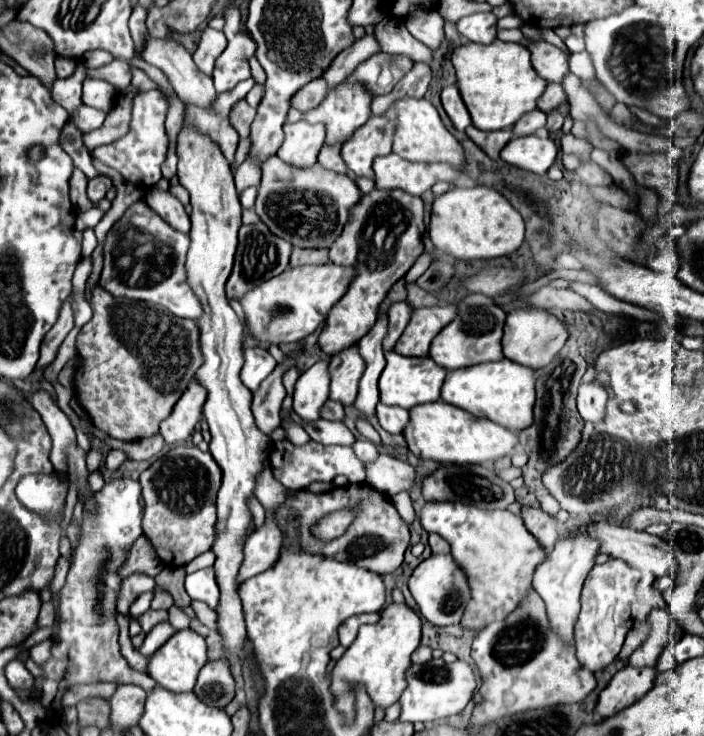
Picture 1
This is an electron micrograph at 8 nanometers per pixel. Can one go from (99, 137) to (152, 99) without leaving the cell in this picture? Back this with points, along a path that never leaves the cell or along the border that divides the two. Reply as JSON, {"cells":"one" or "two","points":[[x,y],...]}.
{"cells":"two","points":[[90,151],[99,146],[112,144],[129,131],[129,124],[132,118],[132,99],[138,91]]}

